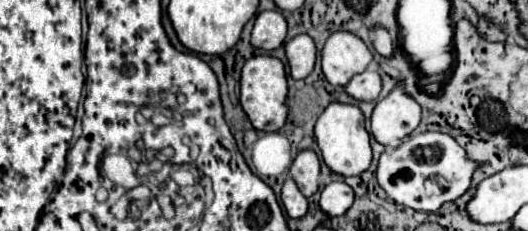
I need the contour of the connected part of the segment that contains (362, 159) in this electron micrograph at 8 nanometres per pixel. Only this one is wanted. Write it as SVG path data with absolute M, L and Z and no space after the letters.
M331 103L315 125L315 139L323 155L323 163L343 177L361 175L371 165L371 145L369 145L369 133L365 131L365 117L359 111L357 105L343 105L343 103Z

